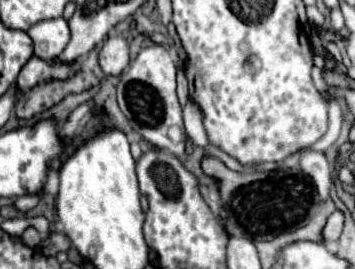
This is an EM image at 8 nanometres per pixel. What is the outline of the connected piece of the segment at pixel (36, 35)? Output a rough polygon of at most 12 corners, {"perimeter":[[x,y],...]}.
{"perimeter":[[63,17],[27,31],[35,57],[59,57],[69,43]]}

